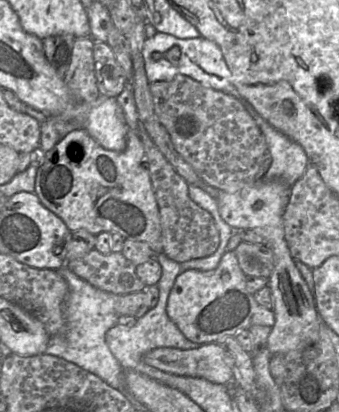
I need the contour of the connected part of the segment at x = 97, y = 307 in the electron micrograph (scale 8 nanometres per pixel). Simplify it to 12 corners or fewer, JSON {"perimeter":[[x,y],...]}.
{"perimeter":[[66,266],[65,326],[44,353],[126,393],[105,338],[119,295]]}

